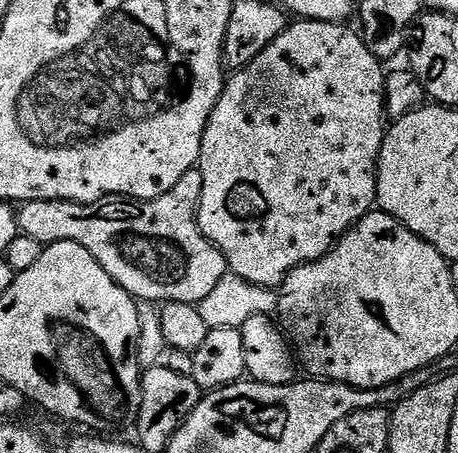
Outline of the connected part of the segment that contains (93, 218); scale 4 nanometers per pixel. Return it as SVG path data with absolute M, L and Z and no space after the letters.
M193 169L170 189L170 193L162 193L157 199L133 201L123 197L98 203L71 203L70 201L42 201L32 199L23 204L18 211L18 231L21 235L34 237L34 241L42 244L74 241L82 245L106 269L106 273L119 287L139 301L145 299L157 305L165 303L191 303L199 305L210 293L214 293L214 285L229 274L228 262L217 247L200 232L200 198L202 197L202 173Z

